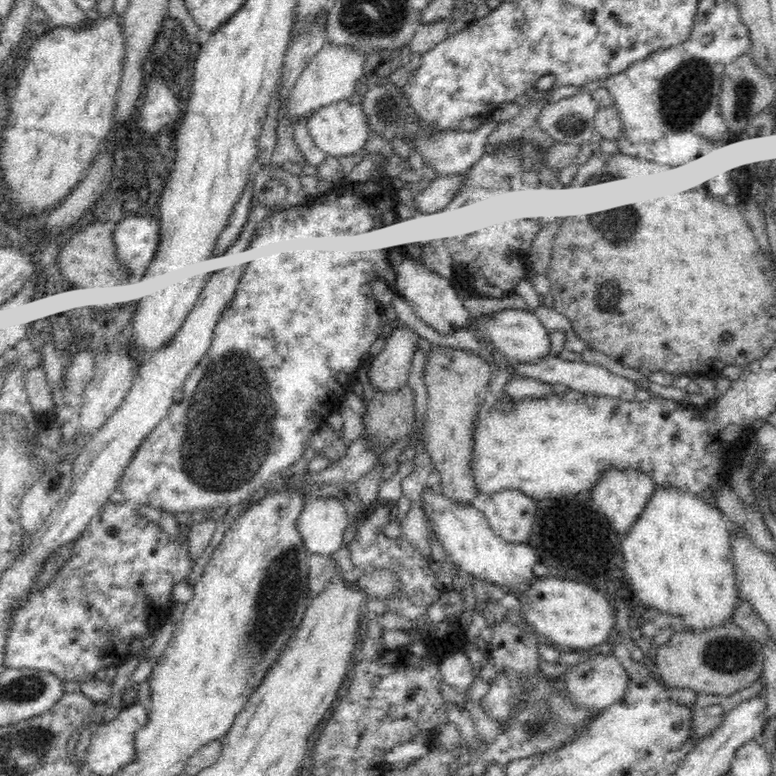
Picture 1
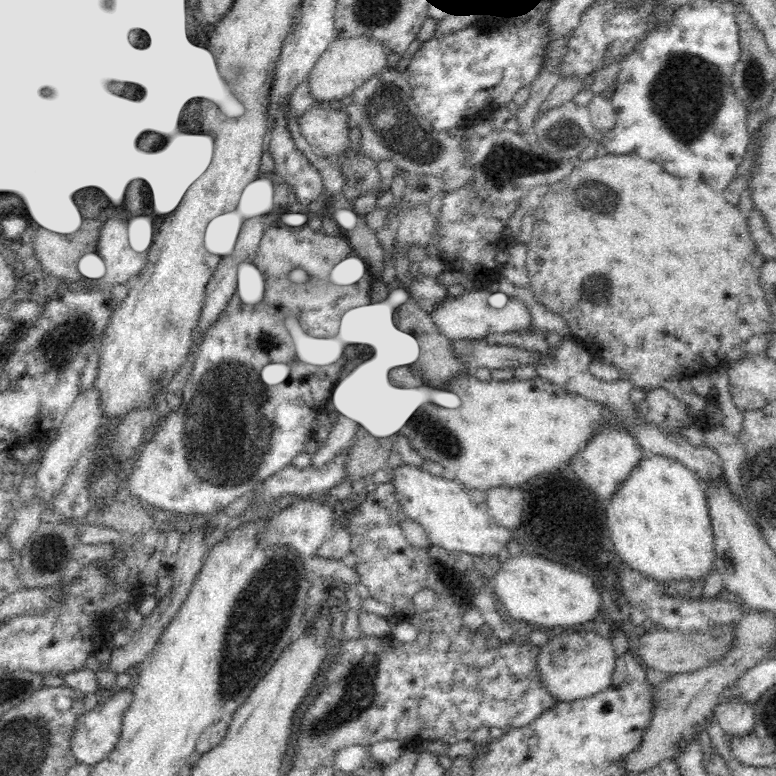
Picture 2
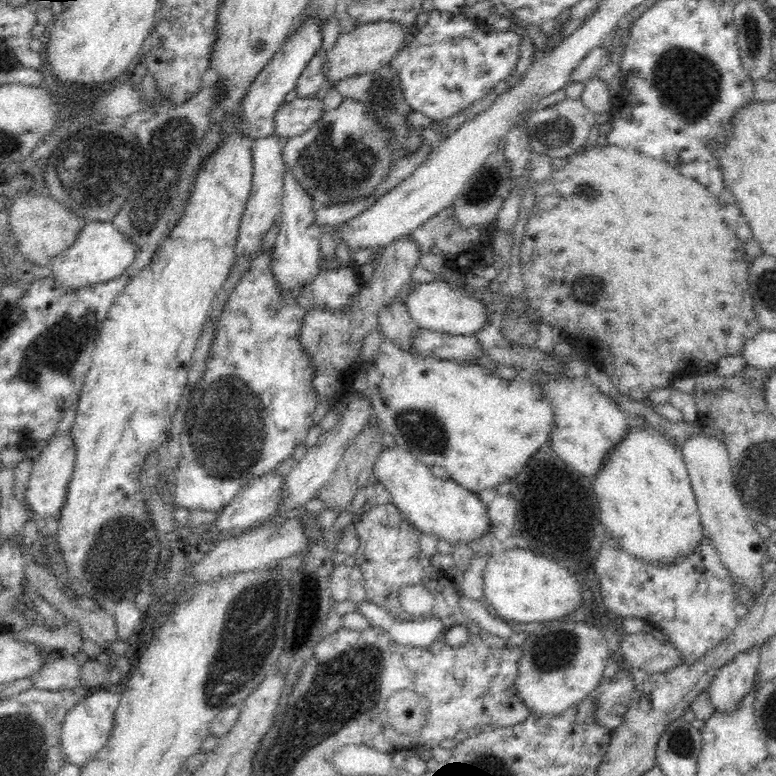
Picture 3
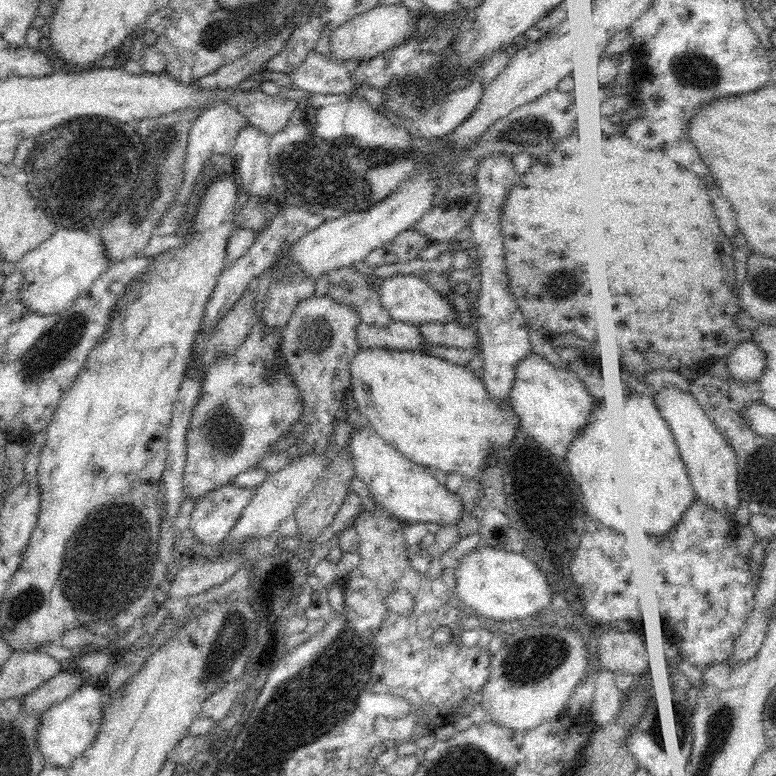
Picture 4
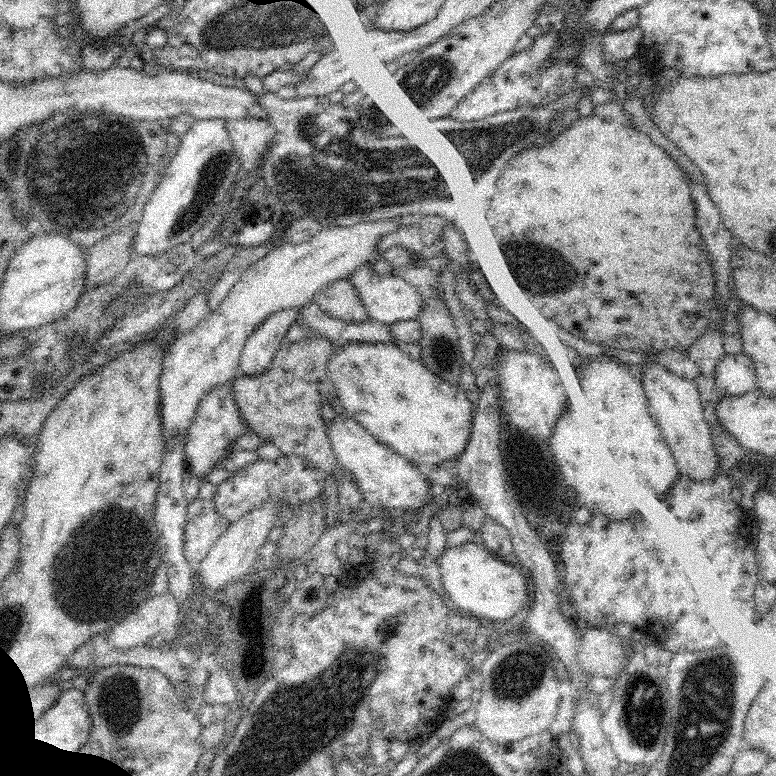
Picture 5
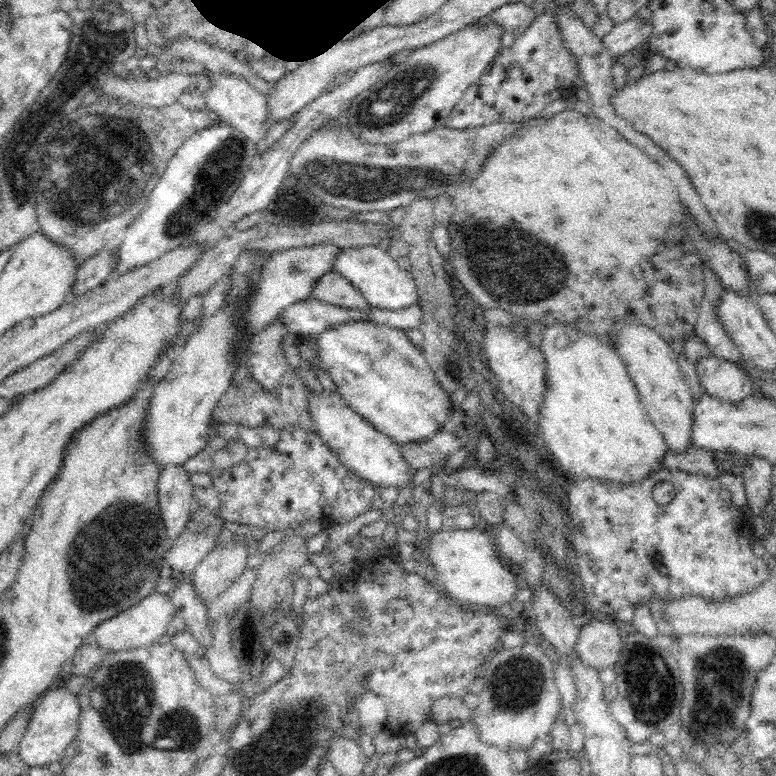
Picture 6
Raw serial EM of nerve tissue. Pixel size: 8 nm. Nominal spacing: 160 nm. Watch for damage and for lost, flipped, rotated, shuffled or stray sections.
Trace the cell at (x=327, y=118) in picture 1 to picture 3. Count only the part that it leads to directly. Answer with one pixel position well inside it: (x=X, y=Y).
(x=292, y=119)

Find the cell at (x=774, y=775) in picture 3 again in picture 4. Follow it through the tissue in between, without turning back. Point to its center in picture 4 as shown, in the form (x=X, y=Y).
(x=766, y=768)

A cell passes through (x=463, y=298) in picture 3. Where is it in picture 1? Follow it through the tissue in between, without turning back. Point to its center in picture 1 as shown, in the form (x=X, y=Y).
(x=518, y=334)

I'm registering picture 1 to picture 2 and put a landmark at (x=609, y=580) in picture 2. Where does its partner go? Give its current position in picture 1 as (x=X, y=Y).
(x=612, y=593)

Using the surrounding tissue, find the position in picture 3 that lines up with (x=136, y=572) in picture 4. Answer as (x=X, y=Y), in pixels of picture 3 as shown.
(x=146, y=571)

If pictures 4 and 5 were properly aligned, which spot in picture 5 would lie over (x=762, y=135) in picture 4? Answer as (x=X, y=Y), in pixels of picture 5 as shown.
(x=763, y=131)

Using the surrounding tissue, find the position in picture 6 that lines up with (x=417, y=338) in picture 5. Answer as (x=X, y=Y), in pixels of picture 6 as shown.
(x=428, y=330)

